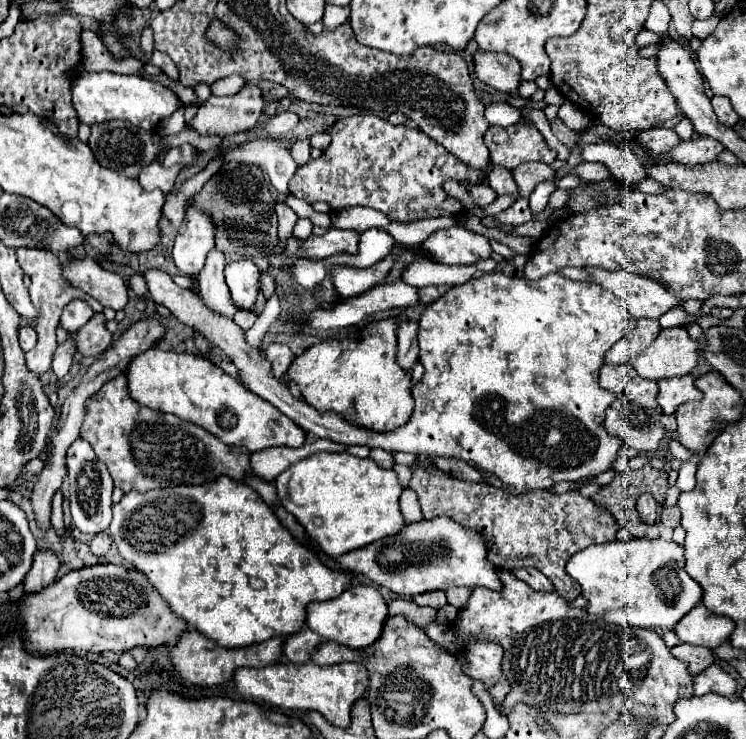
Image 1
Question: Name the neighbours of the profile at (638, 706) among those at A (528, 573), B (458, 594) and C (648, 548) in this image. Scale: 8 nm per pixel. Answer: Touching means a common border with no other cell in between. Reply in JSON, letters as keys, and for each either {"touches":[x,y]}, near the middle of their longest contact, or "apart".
{"A":{"touches":[528,584]},"B":{"touches":[468,600]},"C":{"touches":[617,623]}}

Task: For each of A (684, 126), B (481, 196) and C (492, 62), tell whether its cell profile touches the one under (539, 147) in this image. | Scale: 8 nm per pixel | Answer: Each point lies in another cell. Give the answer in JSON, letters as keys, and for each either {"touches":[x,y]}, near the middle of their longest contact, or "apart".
{"A":"apart","B":"apart","C":"apart"}

